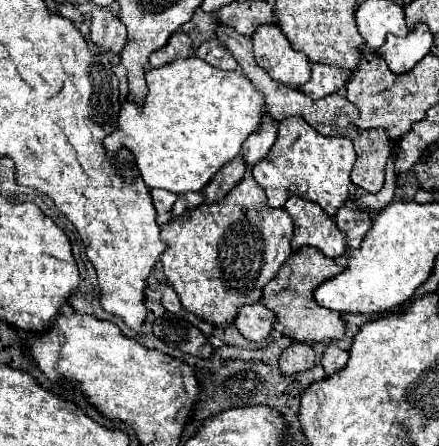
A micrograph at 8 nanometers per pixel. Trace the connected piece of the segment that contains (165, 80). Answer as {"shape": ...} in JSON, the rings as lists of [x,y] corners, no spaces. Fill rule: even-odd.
{"shape":[[[198,57],[176,59],[158,69],[148,69],[144,77],[148,95],[142,105],[132,103],[130,99],[122,101],[118,127],[104,139],[106,157],[116,163],[116,173],[126,183],[142,177],[150,189],[166,189],[176,195],[182,195],[186,191],[202,191],[212,175],[216,175],[222,165],[226,165],[240,153],[242,143],[260,125],[260,117],[264,115],[264,97],[260,97],[256,87],[252,87],[252,83],[242,73],[216,69]],[[122,149],[128,149],[132,155],[130,167],[128,163],[118,161],[118,151]]]}

